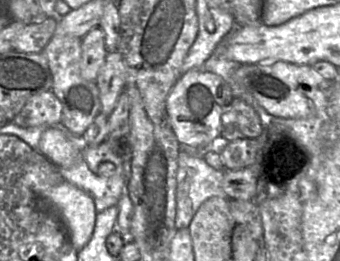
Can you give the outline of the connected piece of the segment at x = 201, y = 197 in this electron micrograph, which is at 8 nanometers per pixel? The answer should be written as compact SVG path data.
M181 147L178 156L176 186L177 228L189 225L204 201L214 196L227 197L221 182L225 170L216 170L204 159L204 150Z

